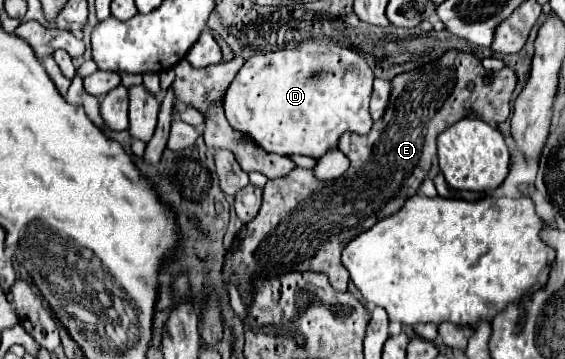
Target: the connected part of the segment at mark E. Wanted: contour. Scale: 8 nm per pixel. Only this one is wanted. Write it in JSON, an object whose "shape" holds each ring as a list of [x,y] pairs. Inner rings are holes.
{"shape":[[[456,51],[446,53],[438,63],[394,77],[390,105],[372,131],[368,135],[344,133],[340,137],[338,149],[350,159],[350,167],[342,177],[322,181],[310,169],[296,167],[286,177],[268,179],[258,217],[238,233],[242,239],[238,251],[226,255],[226,283],[234,271],[244,303],[252,301],[252,277],[256,273],[318,271],[328,275],[332,287],[346,291],[350,275],[340,261],[346,243],[382,217],[396,213],[418,191],[436,155],[438,135],[460,121],[468,109],[474,109],[484,121],[506,121],[516,83],[512,67],[488,73],[478,59],[474,61],[472,53]],[[378,197],[380,203],[376,203]]]}

